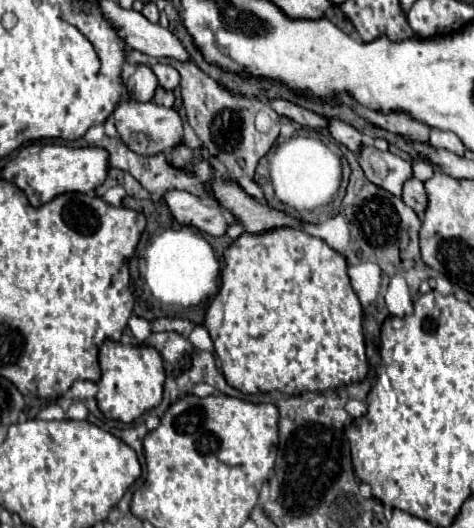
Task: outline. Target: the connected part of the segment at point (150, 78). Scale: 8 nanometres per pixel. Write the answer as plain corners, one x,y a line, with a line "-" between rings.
136,66
136,72
126,78
128,98
136,98
136,102
152,102
156,88
158,80
148,66

